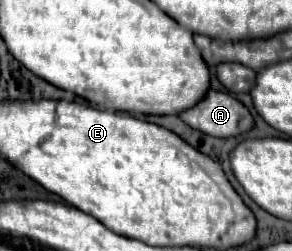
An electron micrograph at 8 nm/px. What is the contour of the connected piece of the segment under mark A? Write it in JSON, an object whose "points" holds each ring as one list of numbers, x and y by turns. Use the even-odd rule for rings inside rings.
{"points":[[207,90,203,100,183,110,179,118,191,128,219,138,237,136,253,126,249,110,231,94,217,90]]}

